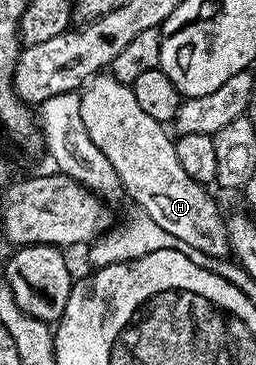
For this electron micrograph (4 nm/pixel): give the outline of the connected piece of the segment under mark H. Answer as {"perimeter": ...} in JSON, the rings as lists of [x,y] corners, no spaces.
{"perimeter":[[[99,74],[81,89],[79,100],[80,116],[84,120],[88,136],[116,170],[121,191],[126,196],[130,195],[142,207],[139,208],[141,215],[147,216],[161,229],[168,231],[181,242],[186,242],[192,250],[202,252],[207,258],[229,257],[230,243],[226,237],[226,221],[223,212],[218,210],[217,202],[206,193],[209,192],[207,185],[188,178],[188,173],[180,167],[171,133],[160,122],[156,122],[156,118],[151,118],[145,110],[140,110],[133,87],[120,83],[116,77],[109,74]]]}

